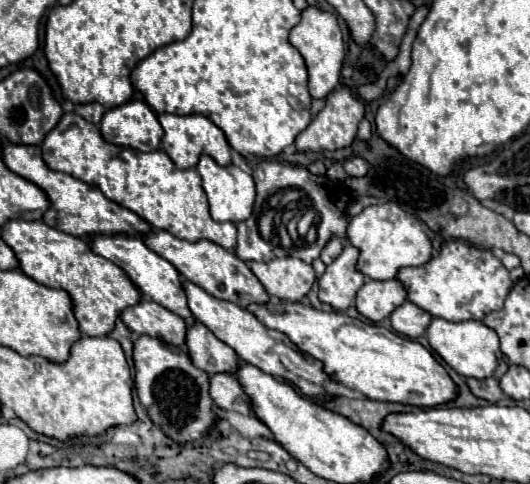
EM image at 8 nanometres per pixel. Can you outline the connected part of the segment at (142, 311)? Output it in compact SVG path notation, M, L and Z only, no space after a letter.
M142 296L136 306L124 308L120 318L134 334L148 334L174 346L184 344L184 318L156 304L154 300Z

